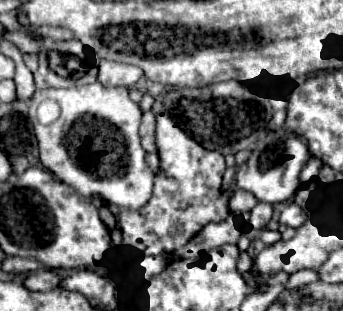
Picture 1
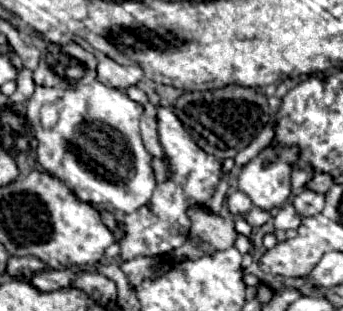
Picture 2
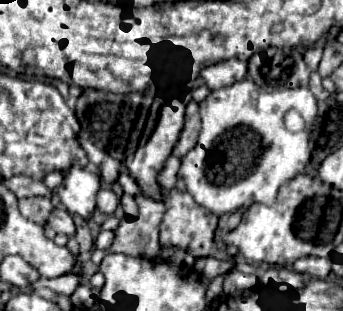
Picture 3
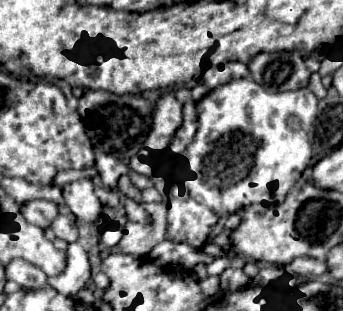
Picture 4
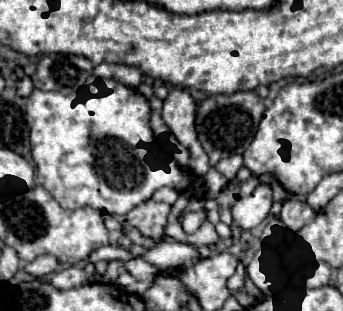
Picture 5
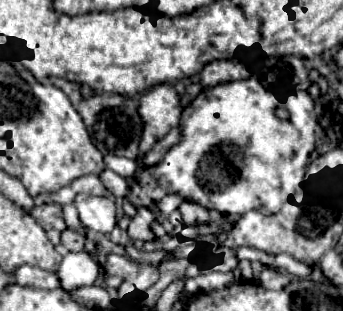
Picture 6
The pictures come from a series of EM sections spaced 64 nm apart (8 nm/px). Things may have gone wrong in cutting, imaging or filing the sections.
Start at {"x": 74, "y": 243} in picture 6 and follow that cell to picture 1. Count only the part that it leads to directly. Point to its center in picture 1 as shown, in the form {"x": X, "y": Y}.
{"x": 293, "y": 216}

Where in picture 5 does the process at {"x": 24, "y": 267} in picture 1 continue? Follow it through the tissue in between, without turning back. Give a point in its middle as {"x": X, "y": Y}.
{"x": 41, "y": 267}

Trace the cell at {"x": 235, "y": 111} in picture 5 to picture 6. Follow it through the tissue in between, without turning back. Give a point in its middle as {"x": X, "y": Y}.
{"x": 112, "y": 122}

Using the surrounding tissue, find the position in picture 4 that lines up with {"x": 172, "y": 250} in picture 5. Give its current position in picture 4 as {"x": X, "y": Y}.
{"x": 170, "y": 250}

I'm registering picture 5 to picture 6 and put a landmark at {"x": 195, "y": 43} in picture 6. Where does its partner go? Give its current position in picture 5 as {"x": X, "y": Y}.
{"x": 147, "y": 43}

